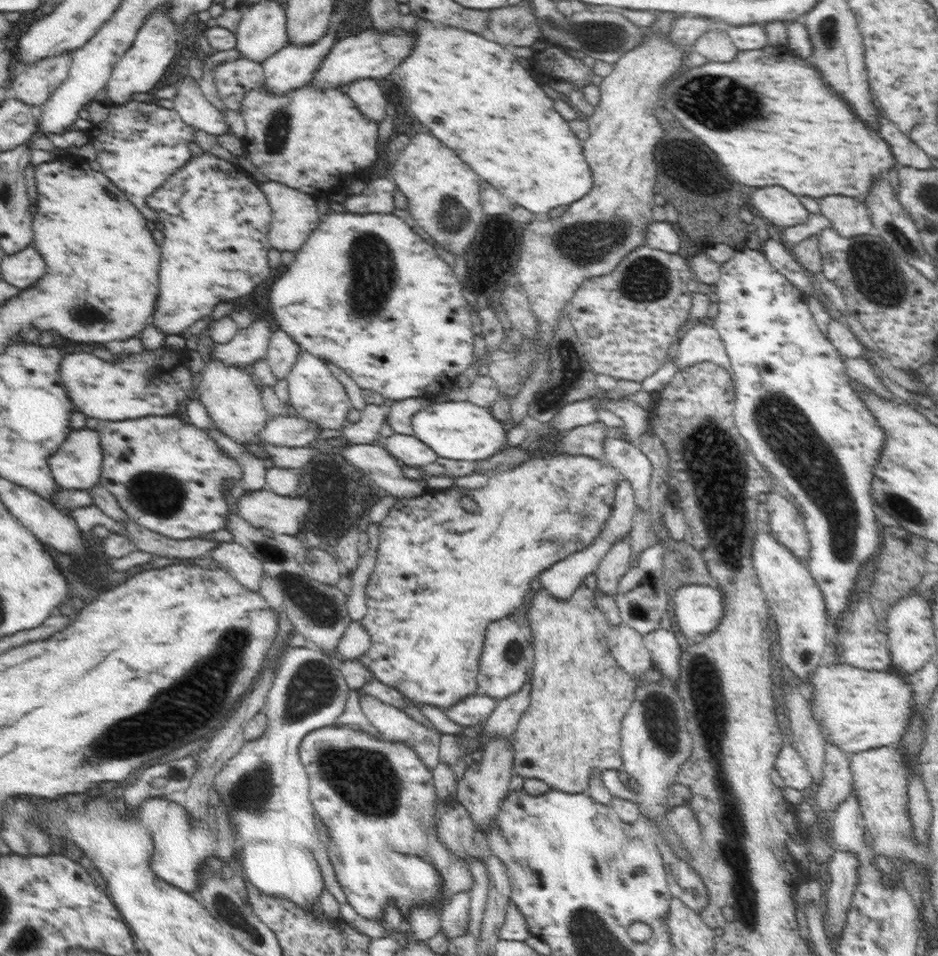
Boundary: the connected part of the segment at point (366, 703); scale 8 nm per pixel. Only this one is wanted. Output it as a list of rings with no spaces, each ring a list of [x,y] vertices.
[[[359,694],[358,698],[362,712],[385,739],[407,744],[422,759],[426,768],[434,771],[439,764],[441,732],[428,729],[402,709],[380,702],[369,694]]]

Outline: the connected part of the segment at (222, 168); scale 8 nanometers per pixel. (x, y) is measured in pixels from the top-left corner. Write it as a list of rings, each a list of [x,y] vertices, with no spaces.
[[[207,151],[192,157],[148,198],[148,206],[152,206],[164,230],[164,244],[160,246],[160,292],[150,320],[164,335],[182,335],[196,321],[211,316],[218,303],[250,294],[270,276],[268,251],[271,246],[267,234],[271,208],[260,187],[234,163]]]

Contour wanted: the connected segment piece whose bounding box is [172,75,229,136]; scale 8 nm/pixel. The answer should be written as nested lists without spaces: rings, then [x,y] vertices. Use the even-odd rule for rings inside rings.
[[[185,75],[180,79],[172,102],[180,119],[194,129],[207,132],[210,136],[229,134],[224,114],[206,99],[198,81],[192,77]]]

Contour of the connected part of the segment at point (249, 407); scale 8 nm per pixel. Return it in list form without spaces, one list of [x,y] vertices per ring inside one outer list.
[[[212,356],[211,361],[205,365],[199,384],[200,398],[198,400],[205,406],[208,416],[214,422],[216,430],[228,436],[238,444],[250,444],[257,440],[258,433],[272,419],[262,403],[261,392],[252,381],[249,372],[240,366],[226,366]]]

